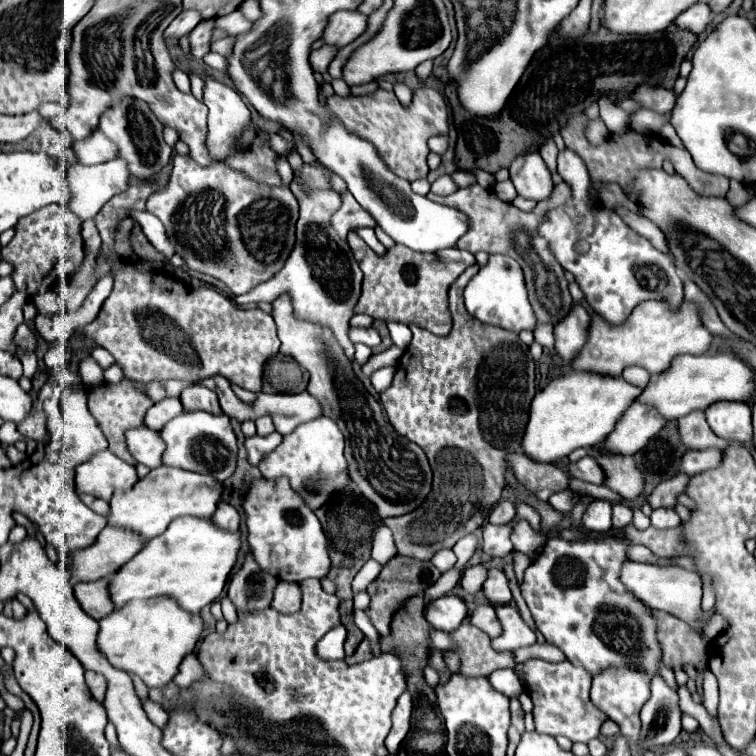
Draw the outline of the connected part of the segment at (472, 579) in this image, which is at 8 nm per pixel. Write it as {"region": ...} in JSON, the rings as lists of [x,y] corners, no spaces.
{"region":[[[476,564],[476,566],[468,566],[468,568],[464,570],[464,576],[460,578],[460,586],[462,586],[466,592],[476,594],[476,592],[482,588],[484,580],[486,580],[486,566]]]}

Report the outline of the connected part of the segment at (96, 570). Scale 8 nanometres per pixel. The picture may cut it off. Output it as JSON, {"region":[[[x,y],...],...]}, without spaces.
{"region":[[[106,526],[96,538],[96,544],[92,544],[92,548],[82,548],[80,552],[72,552],[70,558],[62,558],[62,568],[68,568],[72,582],[94,582],[114,574],[122,564],[132,560],[140,552],[142,542],[144,540],[134,532]]]}

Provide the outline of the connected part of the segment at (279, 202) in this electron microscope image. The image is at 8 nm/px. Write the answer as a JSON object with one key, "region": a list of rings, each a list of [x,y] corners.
{"region":[[[178,154],[172,158],[172,174],[166,188],[148,198],[146,210],[162,220],[166,234],[176,248],[176,254],[184,258],[188,268],[222,280],[234,296],[252,290],[260,282],[266,282],[284,266],[294,246],[294,228],[298,220],[298,200],[288,186],[272,188],[268,184],[256,184],[256,180],[248,180],[248,176],[236,172],[234,168],[228,168],[222,162],[198,166],[190,156]]]}

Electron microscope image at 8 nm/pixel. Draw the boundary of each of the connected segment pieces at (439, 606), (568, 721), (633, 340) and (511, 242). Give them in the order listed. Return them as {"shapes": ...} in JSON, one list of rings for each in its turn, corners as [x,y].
{"shapes":[[[[448,594],[430,602],[424,610],[424,618],[428,620],[428,624],[442,632],[456,630],[460,622],[466,618],[466,614],[468,612],[466,612],[464,602],[454,594]]],[[[536,658],[518,664],[516,668],[524,672],[526,688],[532,692],[530,698],[534,702],[534,724],[538,734],[566,736],[572,742],[590,742],[592,738],[600,736],[600,726],[608,716],[590,702],[588,692],[592,676],[586,670],[570,664],[568,660],[552,664]]],[[[642,302],[622,324],[608,324],[600,314],[592,312],[592,324],[588,326],[588,340],[584,348],[570,362],[572,370],[594,372],[602,376],[622,376],[622,370],[636,364],[650,374],[664,372],[674,356],[680,354],[704,354],[710,346],[712,334],[702,326],[698,308],[690,302],[682,302],[680,310],[672,312],[666,302]]],[[[566,182],[558,184],[552,192],[552,196],[540,204],[536,204],[536,208],[532,212],[522,212],[516,206],[502,202],[492,190],[482,188],[480,184],[472,184],[468,188],[460,188],[460,192],[454,192],[450,196],[436,196],[436,194],[428,194],[430,200],[436,200],[440,204],[458,208],[462,212],[466,212],[470,216],[470,230],[468,236],[462,236],[460,242],[456,244],[458,248],[464,248],[472,254],[484,250],[488,254],[508,254],[510,258],[518,260],[518,264],[524,270],[524,280],[526,280],[526,288],[528,288],[528,300],[532,304],[532,310],[536,314],[536,318],[540,322],[552,322],[556,324],[558,320],[562,320],[570,308],[572,308],[572,298],[568,292],[568,282],[564,278],[564,268],[556,262],[556,258],[552,256],[552,250],[548,248],[548,240],[544,240],[538,234],[538,226],[544,222],[544,214],[548,210],[554,210],[558,206],[564,206],[568,200],[572,200],[570,194],[570,186]]]]}

